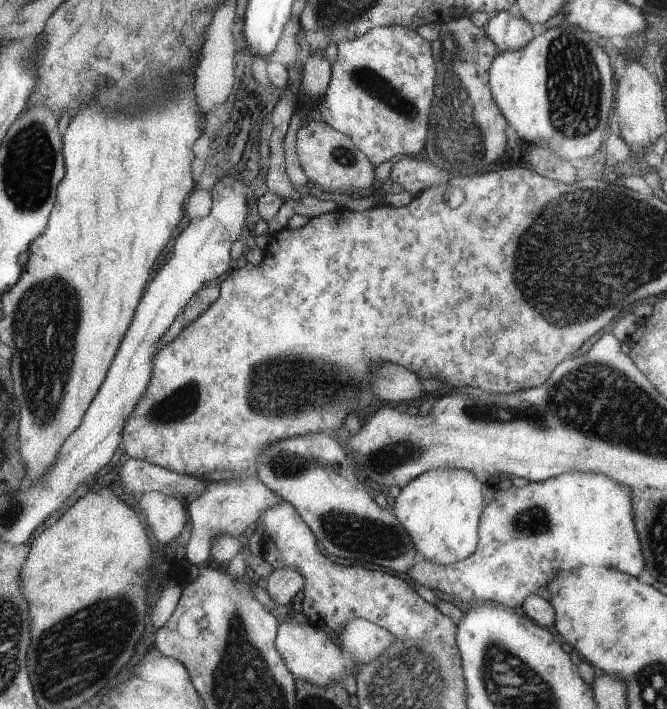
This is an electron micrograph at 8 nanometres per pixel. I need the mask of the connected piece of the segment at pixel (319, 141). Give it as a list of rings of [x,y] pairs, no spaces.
[[[321,120],[307,121],[297,130],[295,147],[297,161],[309,185],[331,193],[346,193],[350,188],[369,192],[373,184],[373,163],[345,133],[335,131]]]

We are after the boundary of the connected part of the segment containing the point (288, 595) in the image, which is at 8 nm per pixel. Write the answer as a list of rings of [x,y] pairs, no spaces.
[[[289,566],[275,567],[269,576],[262,580],[262,587],[277,605],[285,605],[304,586],[304,577],[295,568]]]

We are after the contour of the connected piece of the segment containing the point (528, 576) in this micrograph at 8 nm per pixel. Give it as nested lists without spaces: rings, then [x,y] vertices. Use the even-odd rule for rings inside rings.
[[[591,472],[564,473],[545,481],[529,481],[523,488],[494,488],[490,491],[486,511],[482,512],[478,548],[473,555],[443,566],[417,559],[406,573],[430,590],[441,591],[461,601],[488,599],[507,607],[520,607],[528,595],[537,595],[539,588],[544,588],[554,576],[555,566],[558,567],[562,562],[576,566],[613,568],[636,578],[646,564],[643,564],[642,546],[635,528],[631,496],[632,489],[629,486]]]

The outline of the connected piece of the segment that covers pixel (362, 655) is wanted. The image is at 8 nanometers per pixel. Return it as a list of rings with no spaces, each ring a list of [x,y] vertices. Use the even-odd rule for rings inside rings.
[[[288,618],[279,624],[278,639],[274,644],[278,646],[279,654],[296,678],[313,682],[317,686],[325,686],[329,682],[340,683],[345,674],[354,678],[356,667],[375,659],[392,641],[394,637],[385,629],[361,618],[351,620],[343,633],[335,636],[329,636],[307,622],[299,624]],[[331,637],[337,637],[338,640],[333,641]]]

